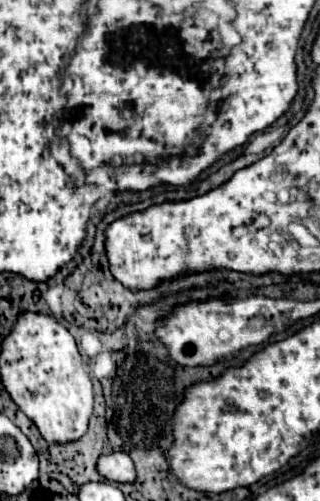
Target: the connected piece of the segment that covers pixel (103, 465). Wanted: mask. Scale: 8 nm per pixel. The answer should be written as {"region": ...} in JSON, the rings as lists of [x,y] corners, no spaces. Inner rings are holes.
{"region":[[[111,451],[111,453],[99,455],[95,467],[109,481],[123,481],[123,483],[127,483],[127,481],[135,479],[133,461],[129,459],[129,455],[121,453],[121,451]]]}

